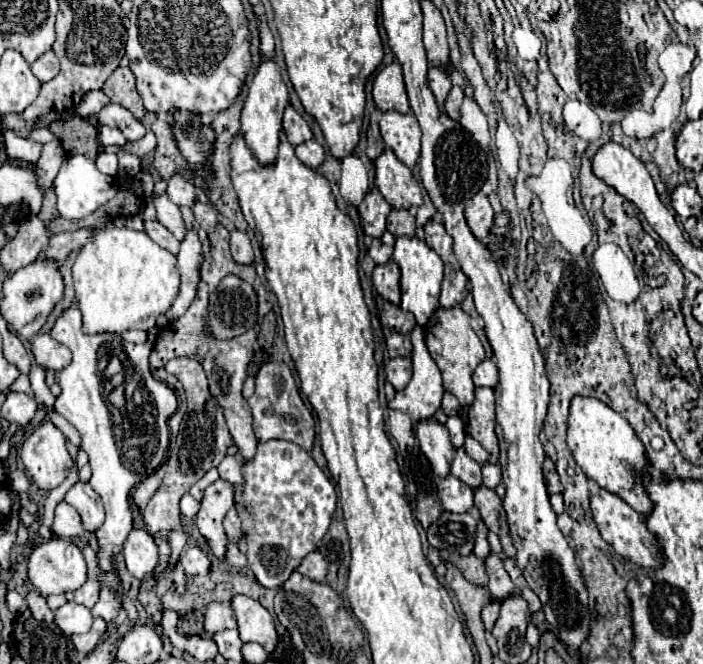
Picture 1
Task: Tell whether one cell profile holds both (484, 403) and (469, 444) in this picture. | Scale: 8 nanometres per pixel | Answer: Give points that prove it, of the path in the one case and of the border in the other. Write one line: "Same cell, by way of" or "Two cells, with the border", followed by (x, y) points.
Two cells, with the border (467, 436), (472, 436), (476, 439), (490, 454), (487, 463)

